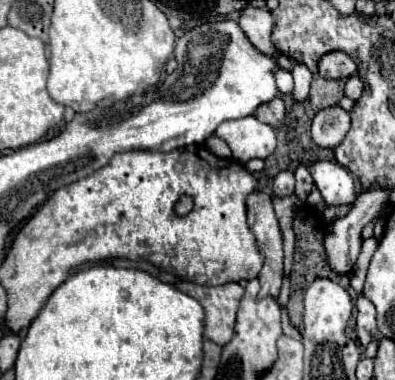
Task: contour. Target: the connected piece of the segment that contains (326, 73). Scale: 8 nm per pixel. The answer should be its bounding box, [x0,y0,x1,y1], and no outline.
[319,52,357,80]

